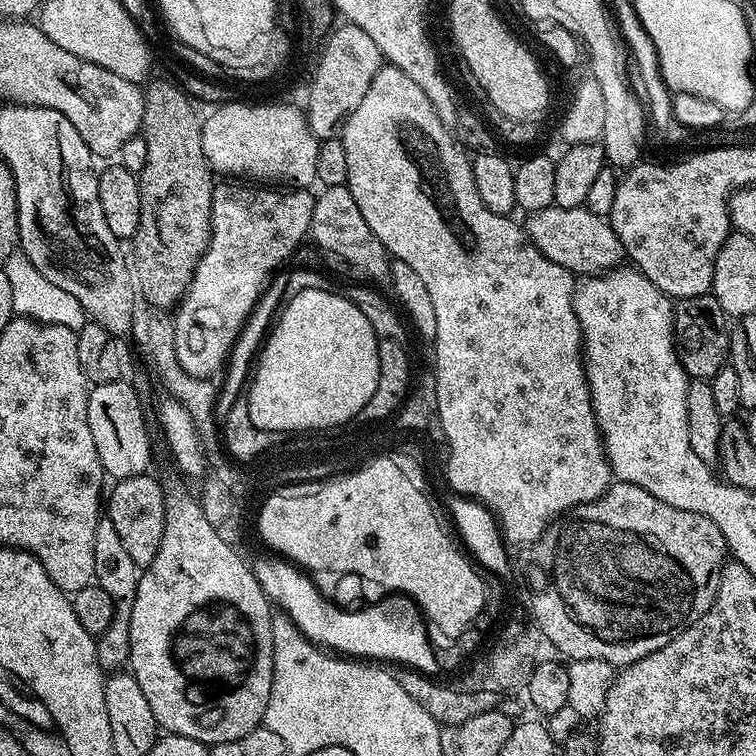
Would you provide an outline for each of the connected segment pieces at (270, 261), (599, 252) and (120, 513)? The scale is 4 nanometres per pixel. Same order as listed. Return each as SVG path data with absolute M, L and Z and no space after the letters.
M217 183L212 189L212 237L198 266L192 271L192 278L178 301L176 316L174 315L176 351L180 354L192 352L190 371L193 376L201 378L212 378L216 371L219 373L225 367L233 344L240 337L240 331L247 324L252 309L264 294L273 275L271 272L305 243L312 227L316 205L316 196L308 190L277 190L272 186L224 183L228 184Z
M557 208L538 210L527 217L526 231L528 237L546 254L552 262L568 269L573 274L587 278L613 268L621 267L626 253L618 234L614 234L611 224L602 216L596 216L583 208Z
M152 474L131 476L125 480L117 480L111 485L112 493L106 496L106 518L114 522L114 530L118 530L120 541L130 558L143 570L158 554L162 546L162 530L166 522L164 509L164 485Z

